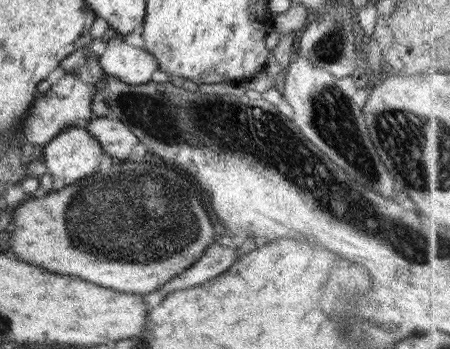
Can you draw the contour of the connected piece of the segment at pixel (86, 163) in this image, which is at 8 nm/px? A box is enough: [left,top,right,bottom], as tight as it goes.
[42,124,102,185]

